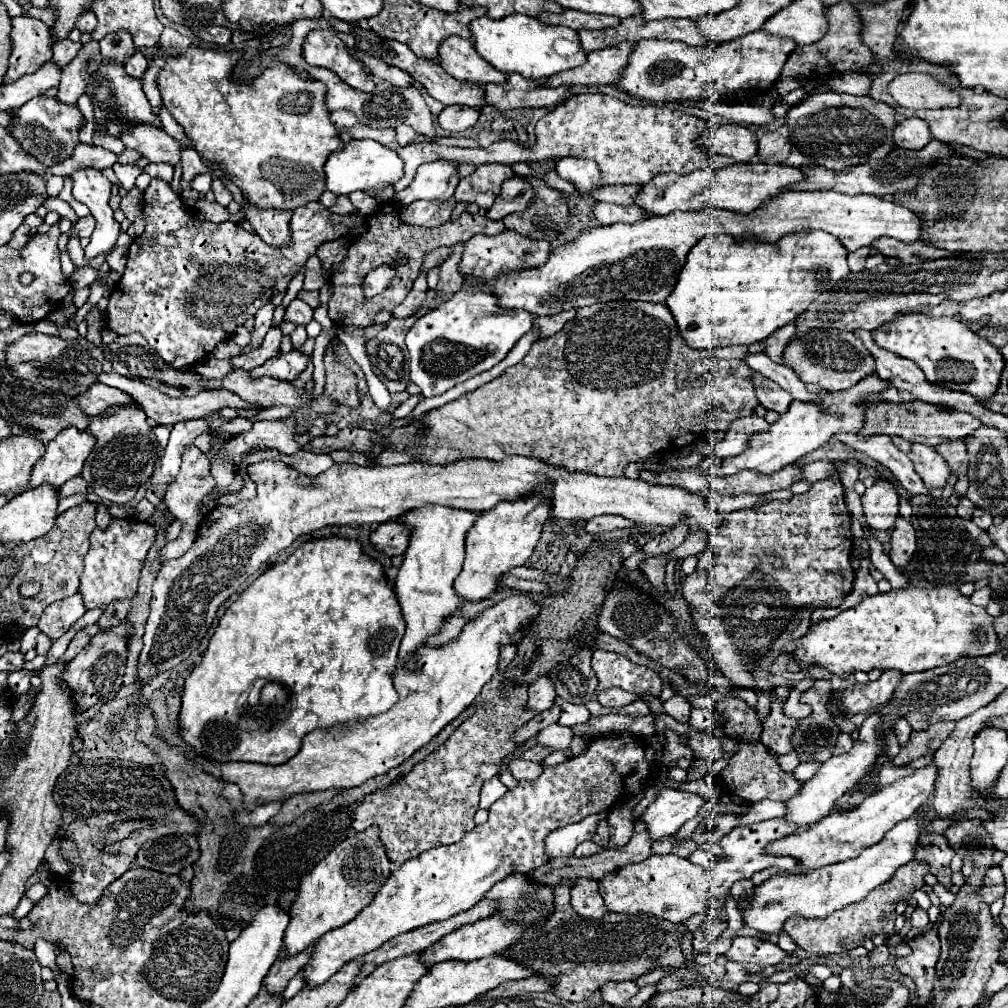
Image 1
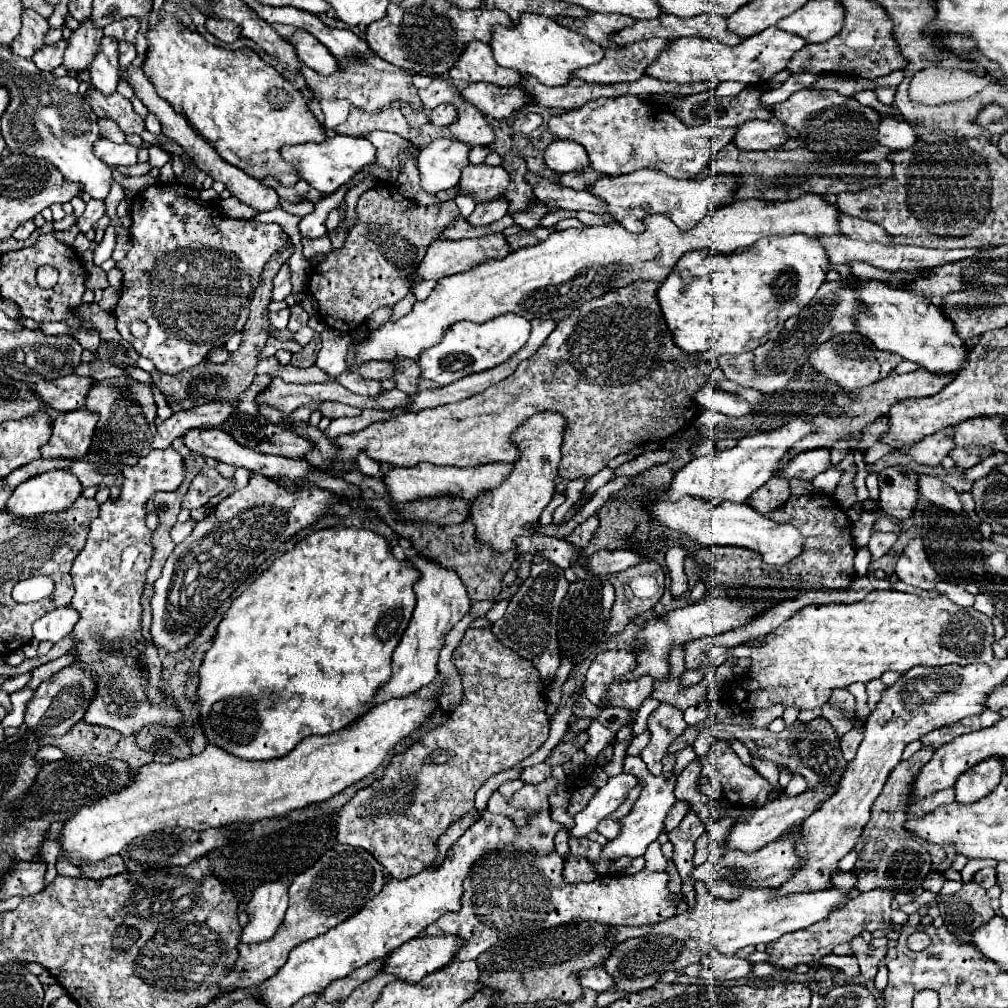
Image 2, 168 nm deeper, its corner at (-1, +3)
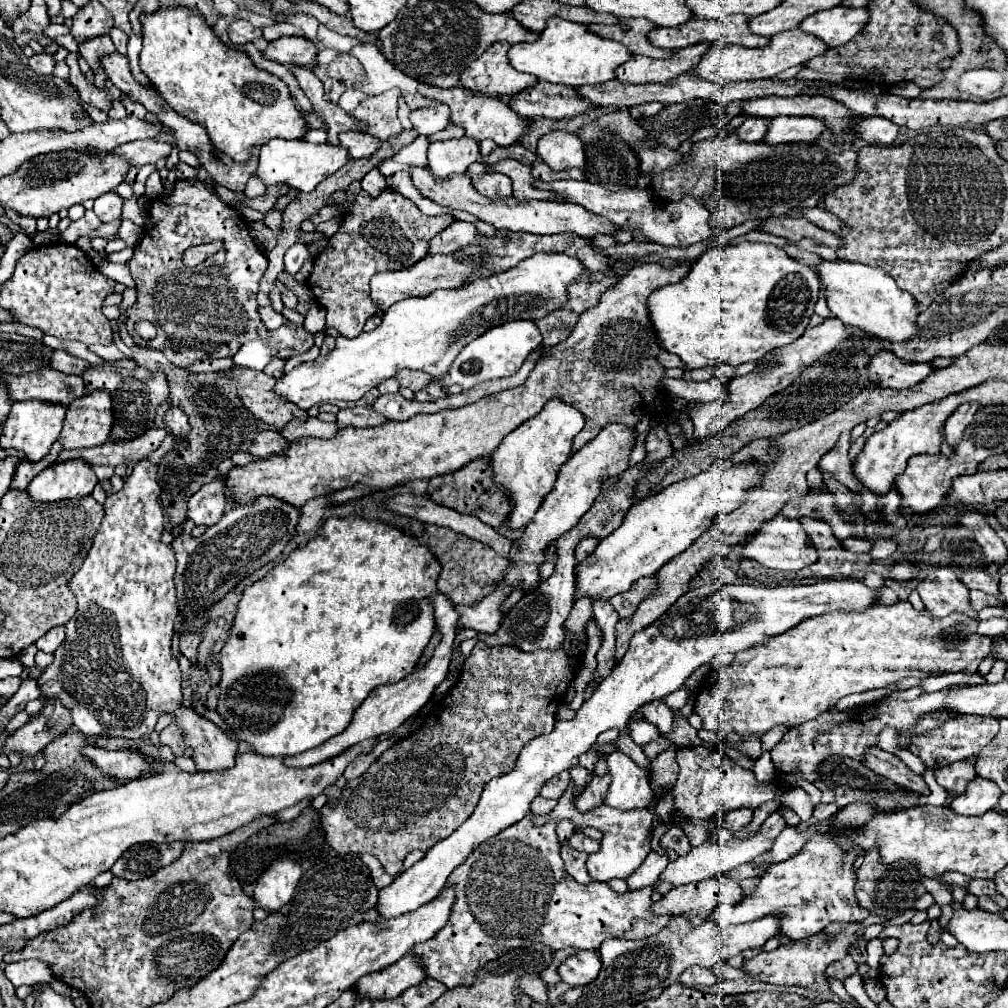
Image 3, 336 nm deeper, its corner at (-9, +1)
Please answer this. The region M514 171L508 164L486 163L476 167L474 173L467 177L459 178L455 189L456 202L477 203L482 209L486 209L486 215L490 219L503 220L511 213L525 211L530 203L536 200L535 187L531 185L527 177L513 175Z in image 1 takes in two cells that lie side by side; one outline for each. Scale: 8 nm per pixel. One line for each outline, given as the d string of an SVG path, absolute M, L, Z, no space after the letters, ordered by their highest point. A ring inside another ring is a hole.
M486 163L476 167L474 173L459 178L455 189L456 202L477 203L482 209L490 209L500 194L503 181L513 176L508 164Z
M513 175L502 182L500 194L492 207L487 209L486 215L490 219L503 220L511 213L525 211L536 200L536 196L535 187L526 176Z

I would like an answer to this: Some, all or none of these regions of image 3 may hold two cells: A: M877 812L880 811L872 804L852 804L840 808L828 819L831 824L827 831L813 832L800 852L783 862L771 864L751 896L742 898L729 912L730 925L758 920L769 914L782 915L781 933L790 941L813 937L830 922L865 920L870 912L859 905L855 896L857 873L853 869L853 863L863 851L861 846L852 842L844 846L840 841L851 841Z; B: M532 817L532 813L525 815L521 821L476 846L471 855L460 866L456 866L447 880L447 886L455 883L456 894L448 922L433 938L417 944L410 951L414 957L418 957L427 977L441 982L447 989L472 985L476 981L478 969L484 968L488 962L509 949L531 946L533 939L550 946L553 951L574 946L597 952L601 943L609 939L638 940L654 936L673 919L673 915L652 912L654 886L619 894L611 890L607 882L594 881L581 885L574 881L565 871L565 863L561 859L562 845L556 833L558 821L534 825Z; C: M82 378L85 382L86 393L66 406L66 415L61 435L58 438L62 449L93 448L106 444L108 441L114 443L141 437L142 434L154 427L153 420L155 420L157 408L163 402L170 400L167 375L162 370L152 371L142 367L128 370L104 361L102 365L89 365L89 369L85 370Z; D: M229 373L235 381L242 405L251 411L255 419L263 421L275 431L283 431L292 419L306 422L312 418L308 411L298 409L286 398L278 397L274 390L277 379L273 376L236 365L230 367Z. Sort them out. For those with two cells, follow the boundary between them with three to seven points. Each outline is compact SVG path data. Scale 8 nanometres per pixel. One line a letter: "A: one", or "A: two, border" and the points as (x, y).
A: one
B: one
C: two, border (86, 393), (104, 390), (109, 394), (112, 413), (112, 424), (109, 432), (110, 440)
D: one

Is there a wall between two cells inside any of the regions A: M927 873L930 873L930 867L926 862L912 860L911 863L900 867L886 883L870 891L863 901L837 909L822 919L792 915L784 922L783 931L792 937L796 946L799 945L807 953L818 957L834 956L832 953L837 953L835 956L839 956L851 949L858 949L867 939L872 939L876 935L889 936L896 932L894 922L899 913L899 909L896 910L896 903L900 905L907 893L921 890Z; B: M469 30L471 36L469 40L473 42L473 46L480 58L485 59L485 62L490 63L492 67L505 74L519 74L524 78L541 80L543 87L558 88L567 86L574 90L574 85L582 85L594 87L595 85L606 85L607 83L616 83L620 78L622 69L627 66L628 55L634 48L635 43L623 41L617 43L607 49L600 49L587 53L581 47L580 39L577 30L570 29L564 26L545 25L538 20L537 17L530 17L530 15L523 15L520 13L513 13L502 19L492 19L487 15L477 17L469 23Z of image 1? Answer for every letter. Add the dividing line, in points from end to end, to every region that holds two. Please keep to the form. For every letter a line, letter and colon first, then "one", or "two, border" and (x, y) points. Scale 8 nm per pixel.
A: one
B: two, border (587, 54), (581, 64), (551, 74), (542, 81)

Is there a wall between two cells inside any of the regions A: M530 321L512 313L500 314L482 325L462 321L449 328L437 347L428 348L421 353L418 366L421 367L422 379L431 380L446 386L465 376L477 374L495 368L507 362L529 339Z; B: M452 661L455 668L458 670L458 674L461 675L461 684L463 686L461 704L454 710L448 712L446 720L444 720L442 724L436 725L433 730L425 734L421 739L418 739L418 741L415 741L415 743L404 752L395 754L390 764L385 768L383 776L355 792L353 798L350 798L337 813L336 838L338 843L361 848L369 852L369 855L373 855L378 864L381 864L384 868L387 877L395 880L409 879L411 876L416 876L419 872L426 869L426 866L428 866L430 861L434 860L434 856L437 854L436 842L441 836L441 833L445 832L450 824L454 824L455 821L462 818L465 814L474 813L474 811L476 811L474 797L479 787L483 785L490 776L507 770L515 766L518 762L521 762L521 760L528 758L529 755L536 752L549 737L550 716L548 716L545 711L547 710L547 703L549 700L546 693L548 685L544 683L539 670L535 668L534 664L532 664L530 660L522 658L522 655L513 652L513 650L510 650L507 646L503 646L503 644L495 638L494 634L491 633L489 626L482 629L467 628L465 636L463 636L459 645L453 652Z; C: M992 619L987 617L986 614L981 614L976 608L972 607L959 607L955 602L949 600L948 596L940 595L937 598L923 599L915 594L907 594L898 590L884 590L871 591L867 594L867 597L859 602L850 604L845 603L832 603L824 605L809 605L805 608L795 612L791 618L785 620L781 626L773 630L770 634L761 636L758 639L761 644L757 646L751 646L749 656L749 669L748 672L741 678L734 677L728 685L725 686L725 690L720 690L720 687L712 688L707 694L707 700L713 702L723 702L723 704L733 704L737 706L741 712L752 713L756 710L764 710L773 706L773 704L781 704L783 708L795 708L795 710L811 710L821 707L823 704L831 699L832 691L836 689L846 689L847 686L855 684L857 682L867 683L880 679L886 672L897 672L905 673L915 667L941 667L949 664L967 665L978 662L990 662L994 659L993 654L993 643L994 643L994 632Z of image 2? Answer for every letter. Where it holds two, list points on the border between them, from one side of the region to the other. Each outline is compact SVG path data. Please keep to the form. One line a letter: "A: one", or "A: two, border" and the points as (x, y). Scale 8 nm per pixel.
A: one
B: one
C: one

